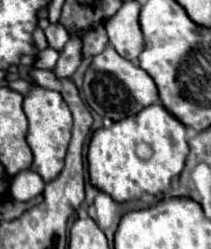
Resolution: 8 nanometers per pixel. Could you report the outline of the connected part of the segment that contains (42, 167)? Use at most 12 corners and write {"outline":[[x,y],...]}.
{"outline":[[60,92],[24,94],[32,170],[52,182],[64,168],[72,114]]}

